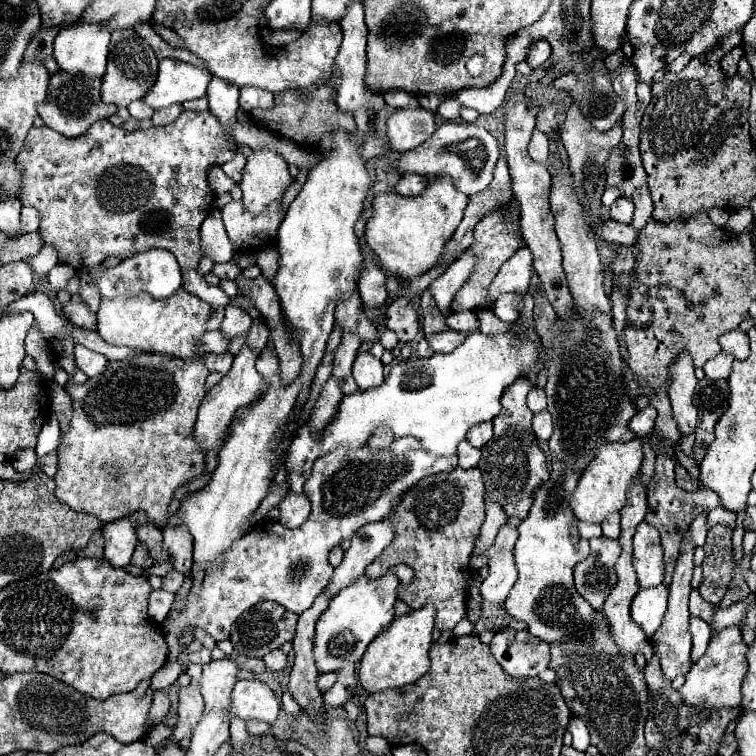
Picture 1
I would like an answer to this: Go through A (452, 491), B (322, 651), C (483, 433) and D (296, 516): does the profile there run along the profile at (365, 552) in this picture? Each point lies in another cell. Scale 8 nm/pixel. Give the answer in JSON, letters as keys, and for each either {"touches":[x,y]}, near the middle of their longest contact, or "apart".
{"A":{"touches":[385,547]},"B":{"touches":[348,586]},"C":"apart","D":"apart"}

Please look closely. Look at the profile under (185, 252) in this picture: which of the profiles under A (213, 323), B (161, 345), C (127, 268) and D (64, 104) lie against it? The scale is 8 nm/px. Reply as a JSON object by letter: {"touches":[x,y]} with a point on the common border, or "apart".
{"A":{"touches":[218,306]},"B":{"touches":[196,296]},"C":{"touches":[162,249]},"D":{"touches":[73,137]}}

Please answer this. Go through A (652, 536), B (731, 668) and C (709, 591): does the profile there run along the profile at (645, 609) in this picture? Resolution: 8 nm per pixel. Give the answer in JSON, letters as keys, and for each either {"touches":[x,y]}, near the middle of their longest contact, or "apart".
{"A":{"touches":[652,586]},"B":"apart","C":"apart"}

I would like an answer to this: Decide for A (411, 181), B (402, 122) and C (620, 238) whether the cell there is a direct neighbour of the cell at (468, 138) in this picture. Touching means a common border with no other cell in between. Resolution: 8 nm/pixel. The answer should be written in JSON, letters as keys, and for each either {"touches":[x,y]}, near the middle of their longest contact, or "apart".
{"A":{"touches":[416,174]},"B":{"touches":[419,145]},"C":"apart"}

